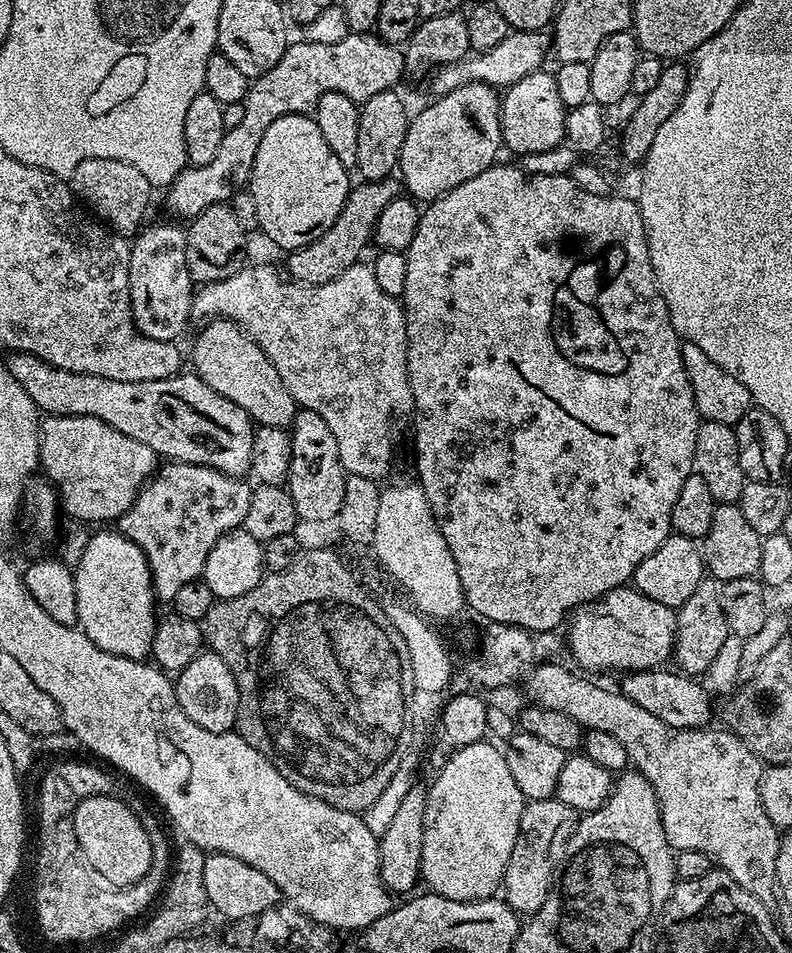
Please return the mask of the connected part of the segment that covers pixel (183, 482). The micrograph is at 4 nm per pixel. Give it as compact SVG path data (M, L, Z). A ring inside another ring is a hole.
M175 462L164 465L141 488L130 510L120 516L118 530L146 554L157 601L171 602L186 582L203 577L214 542L243 525L253 485L247 484L247 479L227 476L206 466Z

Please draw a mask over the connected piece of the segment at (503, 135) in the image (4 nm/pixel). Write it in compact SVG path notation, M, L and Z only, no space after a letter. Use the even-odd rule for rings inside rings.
M551 71L526 74L522 82L514 82L503 93L500 102L500 139L503 147L515 154L538 154L565 143L566 109L558 95L558 82Z

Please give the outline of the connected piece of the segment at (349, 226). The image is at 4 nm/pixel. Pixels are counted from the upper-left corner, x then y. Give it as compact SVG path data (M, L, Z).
M387 178L360 182L357 188L355 185L349 191L334 226L330 226L330 230L326 230L322 238L310 242L305 248L297 248L287 253L287 275L297 284L325 284L338 278L338 274L342 274L342 270L346 270L351 264L357 263L361 259L360 251L367 246L368 240L370 244L373 239L375 224L382 210L398 196L395 183L397 184L395 179Z

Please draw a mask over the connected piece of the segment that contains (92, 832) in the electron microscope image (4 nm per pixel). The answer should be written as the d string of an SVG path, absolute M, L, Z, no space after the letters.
M88 796L72 811L73 832L87 861L120 887L138 883L152 865L152 838L135 811L113 796Z

